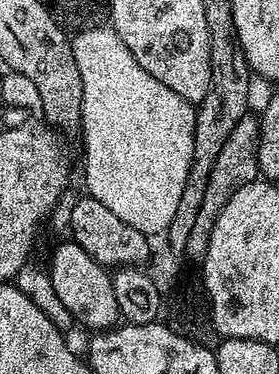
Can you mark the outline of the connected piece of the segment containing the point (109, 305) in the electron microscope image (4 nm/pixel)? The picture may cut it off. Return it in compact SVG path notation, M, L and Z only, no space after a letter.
M71 241L60 243L52 251L52 264L46 270L59 300L66 305L77 324L89 327L89 332L106 331L121 322L118 300L114 298L114 285L109 268L103 267L86 249Z

